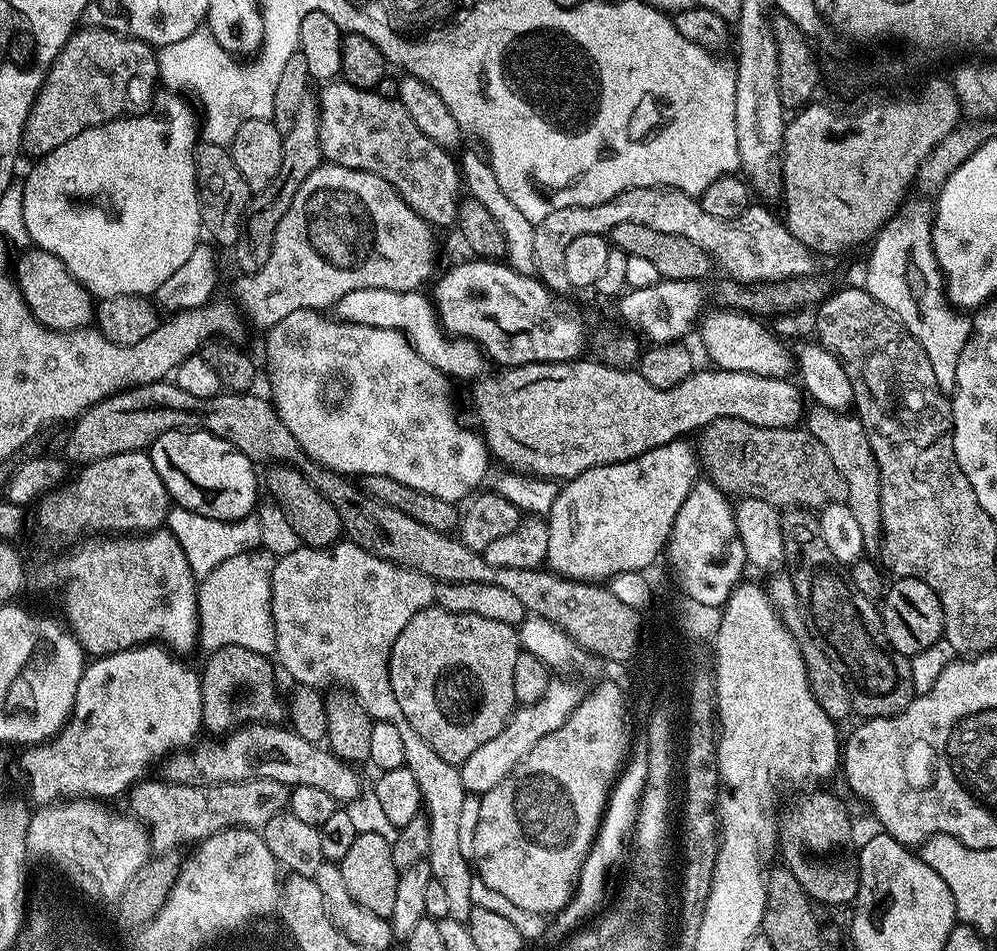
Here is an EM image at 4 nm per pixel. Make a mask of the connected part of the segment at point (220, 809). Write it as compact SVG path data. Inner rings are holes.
M164 778L151 779L135 785L127 800L132 807L131 815L148 829L148 843L156 854L175 853L175 848L183 844L195 845L227 828L263 829L264 824L274 818L274 814L288 807L290 788L270 778L208 785L175 784Z

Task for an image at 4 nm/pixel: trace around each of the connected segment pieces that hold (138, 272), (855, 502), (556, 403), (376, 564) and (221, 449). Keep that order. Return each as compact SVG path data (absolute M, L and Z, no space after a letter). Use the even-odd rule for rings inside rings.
M160 94L154 101L154 107L143 114L129 114L121 119L111 120L109 124L100 124L97 128L82 130L82 134L70 138L70 142L62 142L58 150L50 150L50 154L39 157L33 163L36 165L29 170L28 177L23 177L22 212L25 214L26 228L29 230L32 244L62 258L66 270L70 270L70 274L78 278L78 282L82 282L82 286L87 292L91 292L93 297L151 297L170 274L174 274L185 265L190 254L193 254L196 246L201 243L200 195L196 192L196 167L194 166L194 154L198 143L198 116L197 113L195 116L184 104L184 99L185 97L180 94Z
M812 406L806 412L806 431L822 446L826 446L826 454L830 454L834 466L846 478L846 490L850 506L850 514L858 522L862 530L865 549L879 549L882 544L882 529L880 526L880 503L882 502L882 486L880 485L880 471L878 462L874 458L874 450L870 446L870 438L866 434L863 423L851 411L839 412L830 408Z
M581 358L579 360L567 360L566 362L554 362L553 364L520 364L517 368L505 367L497 376L488 376L484 374L475 381L476 384L472 388L472 408L476 411L476 420L479 431L482 433L484 443L488 445L489 453L493 457L496 456L504 464L509 464L511 471L516 474L527 474L532 478L543 478L548 482L556 482L552 480L560 480L559 482L567 482L573 480L578 474L582 474L586 470L590 470L594 466L602 466L603 464L621 464L627 460L638 458L642 454L646 454L650 450L654 450L658 446L666 446L672 440L679 440L687 437L687 432L695 433L701 428L705 428L710 422L714 422L718 418L738 418L750 422L754 426L770 426L771 428L794 428L801 423L802 417L806 412L805 393L802 391L799 383L793 382L791 379L781 378L779 376L759 376L758 374L750 374L749 372L726 372L723 370L711 370L712 372L700 372L694 370L682 382L678 382L676 386L669 388L659 388L658 386L650 386L650 382L646 382L646 378L640 376L639 371L629 370L624 366L613 366L611 363L603 362L599 364L596 360L588 360L589 358Z
M337 542L331 548L299 546L292 553L281 555L273 566L272 621L274 633L277 634L274 656L281 667L290 670L297 685L323 689L324 684L337 680L340 683L337 685L351 692L369 712L373 721L385 720L398 726L402 746L406 749L404 763L414 774L414 778L418 778L418 790L422 790L424 795L422 808L428 817L430 830L426 862L432 867L432 879L440 880L446 890L449 917L464 922L474 907L470 898L474 868L458 842L458 821L462 819L462 802L466 795L460 769L443 760L430 746L430 742L426 742L426 738L422 738L422 734L418 734L418 730L414 730L414 726L406 722L406 714L402 714L398 698L394 698L388 673L388 659L393 642L398 634L402 634L406 622L410 622L414 614L418 614L423 608L433 607L437 587L437 581L431 580L426 574L416 572L413 568L404 568L401 564L393 564L392 561L384 560L351 542Z
M177 430L158 437L150 455L158 478L179 507L215 520L241 520L257 511L257 465L228 440L199 430Z

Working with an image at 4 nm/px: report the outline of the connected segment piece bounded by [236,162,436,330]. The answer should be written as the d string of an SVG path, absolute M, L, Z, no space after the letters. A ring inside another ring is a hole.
M322 162L309 174L306 182L302 182L302 186L298 186L294 198L290 202L290 210L286 210L286 214L282 214L282 222L278 222L278 230L274 230L274 246L270 250L270 258L266 258L266 266L262 266L262 270L257 272L241 275L239 277L241 279L240 289L237 290L236 296L240 299L245 314L261 330L267 330L274 327L278 322L282 322L282 318L286 318L286 314L294 314L303 308L309 310L331 309L342 298L346 298L346 294L351 294L353 290L377 288L378 290L414 292L423 289L425 287L423 284L428 279L430 279L429 281L433 279L432 271L436 268L436 236L432 232L435 232L433 225L420 217L414 210L410 210L410 206L396 193L394 186L390 186L390 182L378 178L378 174L370 174L366 170L350 170L350 166L338 166L337 164Z

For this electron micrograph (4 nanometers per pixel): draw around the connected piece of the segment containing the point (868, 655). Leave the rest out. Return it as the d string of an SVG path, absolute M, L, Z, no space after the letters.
M788 510L783 513L784 518L784 548L785 548L785 555L786 555L786 564L787 567L792 567L790 569L790 575L792 577L792 581L794 582L794 590L798 590L798 594L800 595L800 602L801 605L814 629L815 635L818 637L819 643L824 647L826 651L828 651L828 657L836 663L836 667L840 669L840 673L844 676L845 680L848 682L848 687L852 690L852 707L858 713L861 712L861 717L864 718L871 718L873 716L897 716L901 710L906 707L907 704L910 703L911 700L914 698L913 688L912 688L912 680L911 680L911 659L907 656L897 656L896 651L890 646L890 642L886 638L886 630L884 629L884 617L882 615L881 609L877 607L877 605L870 599L863 596L859 590L854 586L854 582L852 581L851 575L841 566L841 564L836 561L834 558L834 554L830 554L830 546L826 546L826 538L822 538L822 530L820 529L820 521L817 519L815 515L811 511L808 510Z

